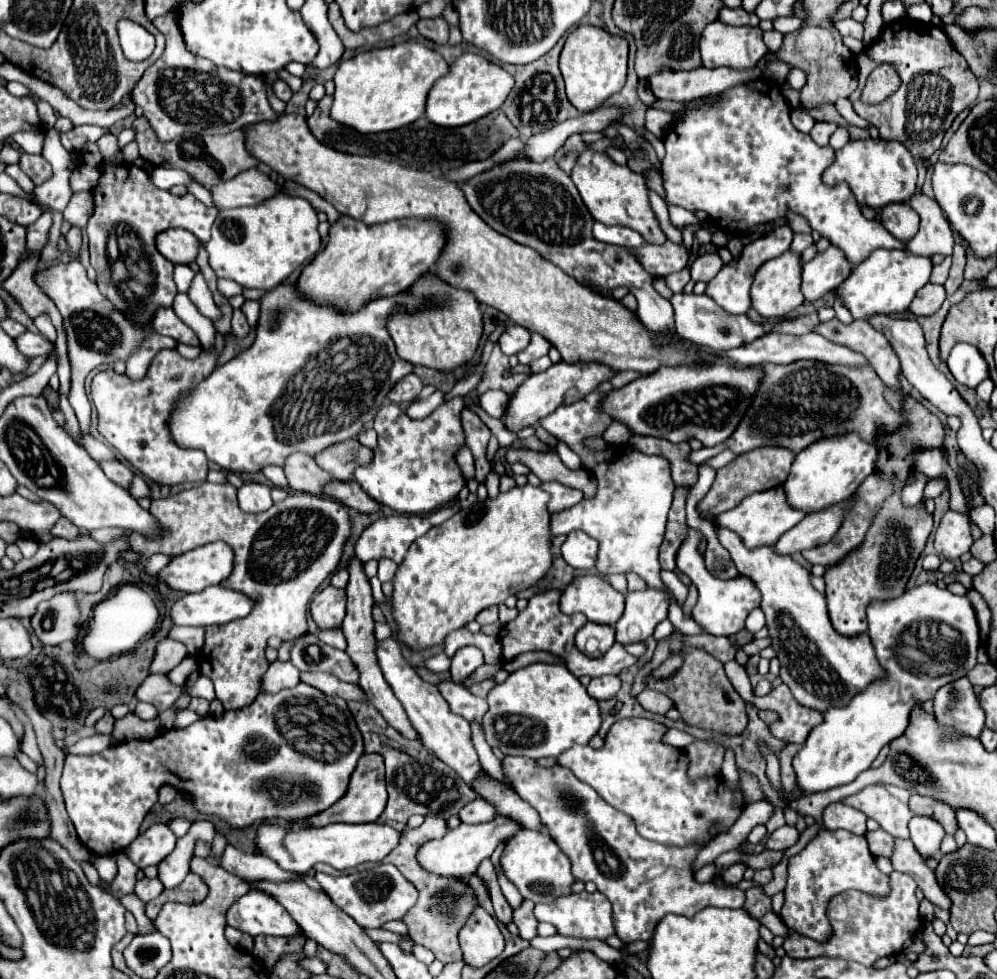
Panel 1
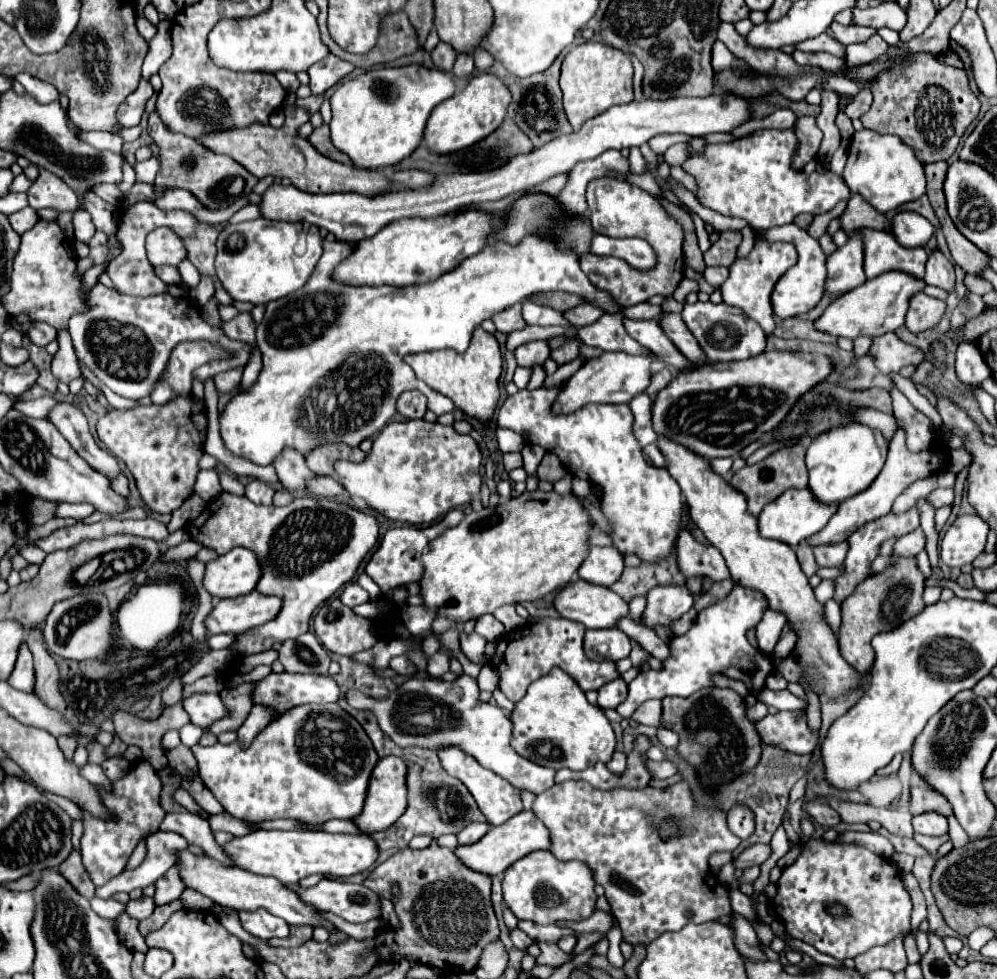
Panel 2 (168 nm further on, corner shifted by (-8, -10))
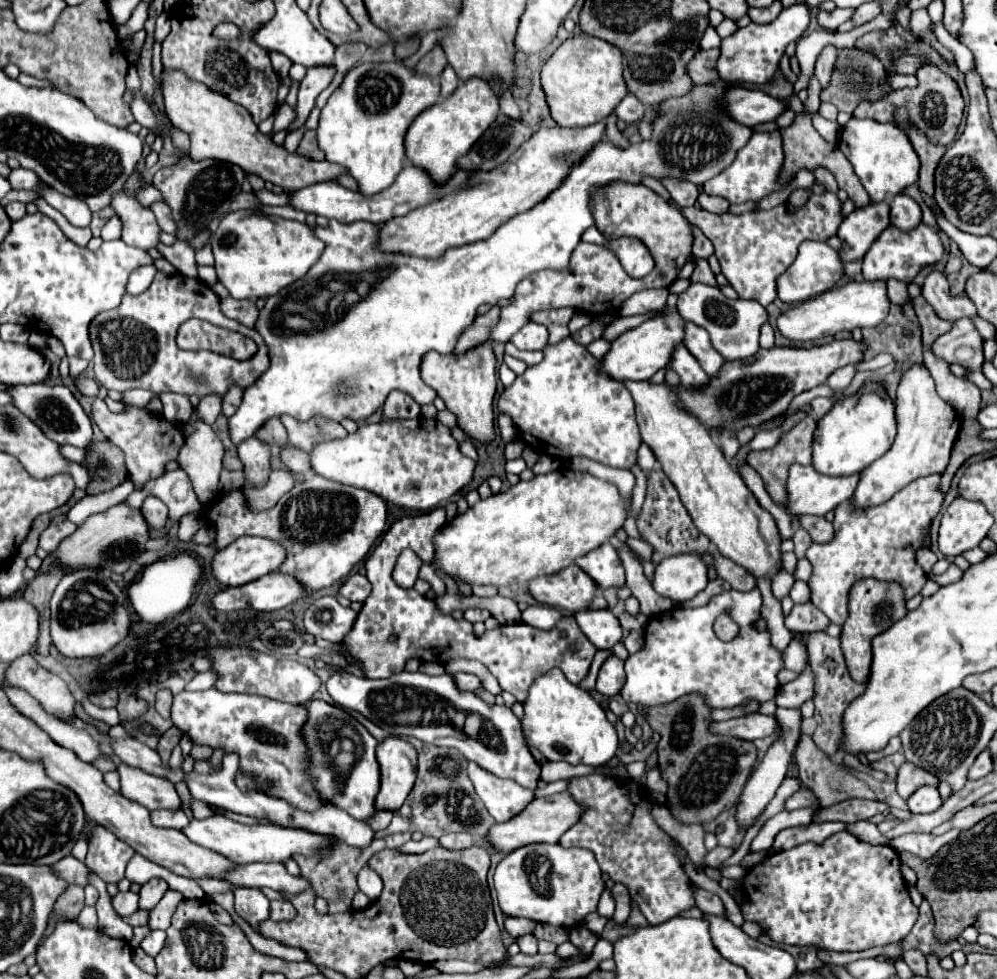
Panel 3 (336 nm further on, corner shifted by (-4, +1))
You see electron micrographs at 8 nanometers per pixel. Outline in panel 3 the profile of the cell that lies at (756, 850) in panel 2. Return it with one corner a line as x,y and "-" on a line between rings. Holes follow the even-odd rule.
715,847
713,851
707,853
705,861
707,861
707,867
719,867
723,861
727,861
731,855
735,853
735,849
729,849
729,847

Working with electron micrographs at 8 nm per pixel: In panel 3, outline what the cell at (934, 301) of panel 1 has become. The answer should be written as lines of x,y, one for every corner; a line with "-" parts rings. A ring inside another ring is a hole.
889,279
889,281
887,281
887,295
889,295
889,301
891,301
893,305
905,305
905,303
909,303
907,283
903,283
903,281

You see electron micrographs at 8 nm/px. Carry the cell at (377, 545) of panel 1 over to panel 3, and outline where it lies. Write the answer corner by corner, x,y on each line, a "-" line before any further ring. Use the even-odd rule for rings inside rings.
445,507
433,509
429,513
419,513
413,517
403,517
385,531
375,551
365,559
367,579
371,581
373,591
363,603
363,609
359,611
359,617
351,633
345,637
351,655
361,661
365,675
369,679
391,677
393,673
403,671
405,661
411,657
419,661
437,661
437,663
445,663
455,657
465,657
481,661
497,677
501,689
509,691
519,703
525,701
529,685
539,675
543,675
553,667
559,667
571,683
579,685
587,677
597,649
583,635
575,617
563,617
549,631
535,629
527,623
513,623
513,625
499,625
497,629
485,631
481,637
475,637
471,623
467,623
465,619
455,621
451,615
441,615
433,601
425,599
423,595
417,595
417,591
413,589
399,589
395,585
391,573
401,551
411,549
424,563
431,563
433,537
445,525
445,521
447,521
-
393,633
397,635
397,639
389,641
389,635

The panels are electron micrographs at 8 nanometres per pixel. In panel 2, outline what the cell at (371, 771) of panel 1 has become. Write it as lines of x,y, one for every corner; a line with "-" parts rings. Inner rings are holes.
385,756
385,758
381,758
377,762
377,766
373,768
373,776
371,776
371,786
369,786
369,796
365,800
365,808
363,808
361,816
357,816
357,820
353,820
365,834
387,830
407,810
407,784
405,784
407,780
405,778
407,778
407,764
405,764
403,758

